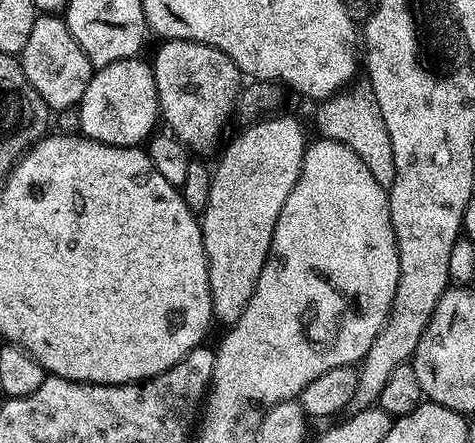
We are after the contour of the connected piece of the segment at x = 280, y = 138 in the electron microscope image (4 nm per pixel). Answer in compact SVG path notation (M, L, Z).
M269 116L263 119L257 118L246 123L246 128L226 146L225 153L218 158L217 168L215 166L212 169L210 197L207 198L204 212L199 216L203 246L209 263L213 314L218 325L231 326L239 322L239 314L247 310L247 302L251 302L251 294L255 294L255 282L259 282L259 274L263 274L263 262L267 262L267 254L271 250L279 210L283 210L287 194L295 190L295 182L305 157L307 139L295 117Z

